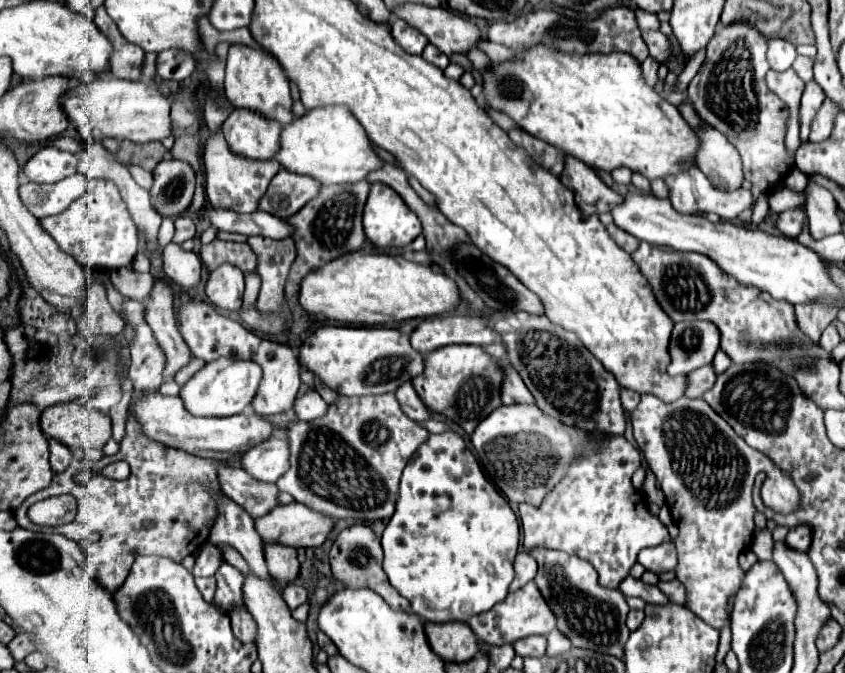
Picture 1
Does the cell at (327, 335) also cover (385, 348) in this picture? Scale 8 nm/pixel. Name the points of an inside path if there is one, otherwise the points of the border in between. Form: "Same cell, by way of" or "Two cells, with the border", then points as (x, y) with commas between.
Same cell, by way of (339, 351), (366, 350)

